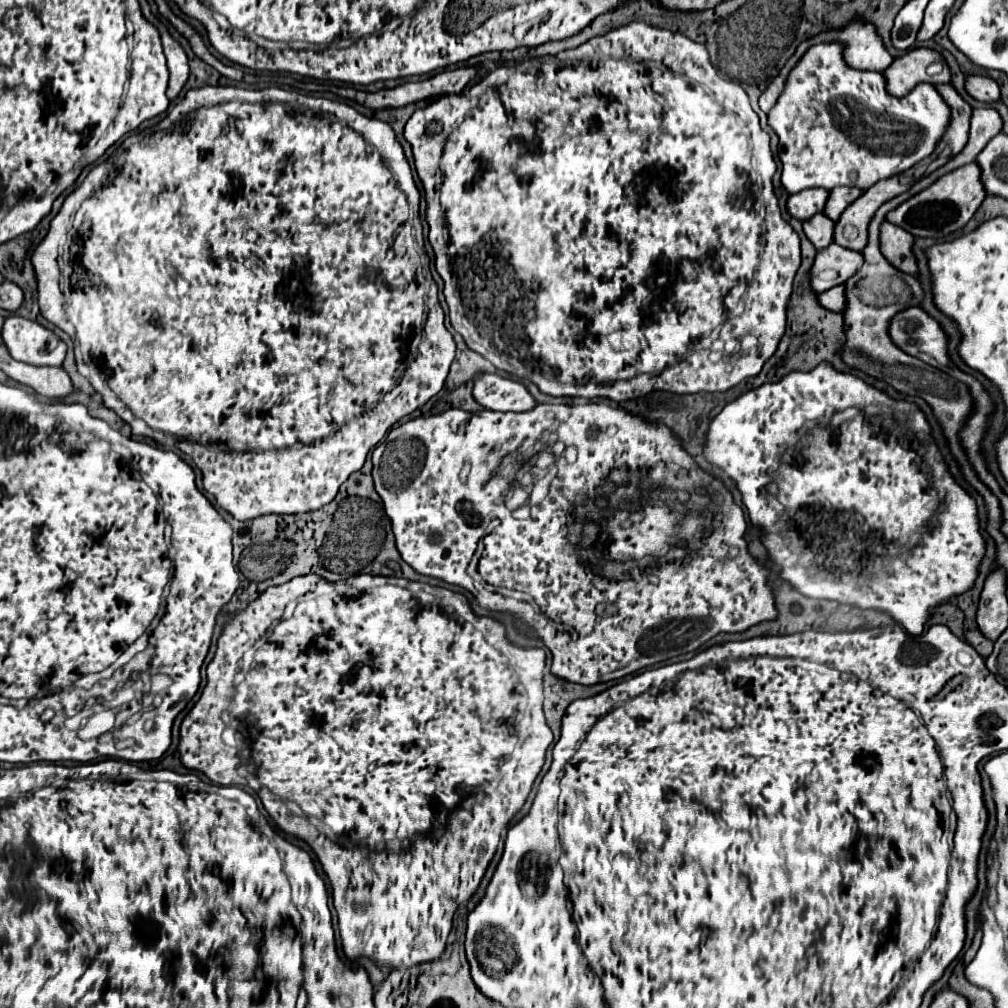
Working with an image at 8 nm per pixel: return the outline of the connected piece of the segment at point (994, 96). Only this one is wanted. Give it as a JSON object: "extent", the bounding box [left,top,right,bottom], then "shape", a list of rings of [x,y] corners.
{"extent":[965,76,999,102],"shape":[[[967,76],[967,82],[965,82],[965,88],[967,92],[981,100],[981,102],[997,102],[999,100],[999,84],[989,78],[989,76]]]}

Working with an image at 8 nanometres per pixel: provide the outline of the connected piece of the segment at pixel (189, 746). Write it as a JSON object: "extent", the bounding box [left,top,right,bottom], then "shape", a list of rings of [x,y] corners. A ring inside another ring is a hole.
{"extent":[177,574,553,968],"shape":[[[315,574],[297,576],[283,585],[269,587],[251,604],[247,604],[247,608],[237,610],[229,618],[229,622],[223,626],[223,632],[219,636],[215,658],[211,660],[211,664],[207,668],[207,686],[203,688],[201,698],[195,702],[195,706],[189,710],[189,714],[181,722],[181,730],[179,730],[181,738],[179,738],[177,750],[179,750],[181,762],[187,768],[201,770],[215,784],[251,786],[263,800],[263,806],[269,812],[269,816],[275,820],[275,824],[283,832],[305,840],[313,848],[313,852],[317,854],[317,858],[333,886],[333,906],[339,916],[339,932],[341,932],[343,952],[349,960],[357,960],[357,958],[365,956],[387,968],[399,968],[399,966],[411,968],[421,962],[431,962],[431,960],[439,958],[445,950],[445,944],[447,944],[449,932],[453,928],[453,920],[457,916],[459,906],[475,894],[491,858],[497,851],[497,844],[499,844],[503,830],[509,826],[511,818],[523,808],[523,804],[533,788],[533,782],[535,782],[537,774],[541,772],[541,766],[545,764],[545,752],[553,740],[553,732],[547,726],[543,712],[527,714],[527,706],[523,708],[523,712],[519,712],[519,704],[527,702],[527,694],[523,694],[523,684],[519,682],[517,674],[519,674],[519,670],[531,670],[531,674],[527,674],[527,682],[543,682],[546,652],[537,646],[535,648],[519,646],[519,650],[507,650],[507,656],[503,656],[479,632],[479,624],[475,624],[475,622],[479,622],[479,618],[491,618],[491,622],[499,622],[497,618],[491,616],[475,616],[467,598],[460,592],[421,582],[411,582],[404,578],[357,574],[357,576],[347,578],[345,582],[327,582],[325,578],[319,578]],[[295,600],[297,600],[297,608],[295,608],[293,616],[287,620],[279,620],[275,624],[275,628],[271,630],[271,634],[263,636],[267,632],[267,628],[271,626],[271,622],[281,617],[287,604],[295,602]],[[259,636],[263,636],[263,638],[259,640],[259,648],[255,650],[255,656],[253,656],[255,658],[253,670],[255,670],[255,674],[259,674],[259,678],[263,678],[263,682],[245,682],[243,686],[237,686],[235,696],[243,698],[243,702],[235,704],[235,700],[233,700],[233,704],[229,708],[229,714],[233,718],[231,722],[233,722],[233,728],[237,732],[237,742],[239,742],[237,750],[241,748],[239,758],[237,758],[237,750],[227,746],[221,740],[221,732],[225,728],[221,714],[223,714],[223,710],[227,710],[227,706],[231,702],[233,676],[241,666],[241,656],[245,650],[249,650],[255,644],[255,640]],[[517,712],[519,712],[519,750],[513,750],[517,744],[517,736],[515,736],[515,714]],[[495,776],[499,776],[499,782],[495,782],[495,786],[491,786],[491,790],[487,790],[487,794],[483,794],[485,786]],[[291,806],[301,806],[305,812],[305,818],[303,818],[303,814],[295,814],[295,810],[291,810]]]}

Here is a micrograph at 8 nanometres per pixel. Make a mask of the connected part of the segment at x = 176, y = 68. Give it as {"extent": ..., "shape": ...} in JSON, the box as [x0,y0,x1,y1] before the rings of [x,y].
{"extent":[155,20,191,100],"shape":[[[155,20],[155,24],[159,26],[161,38],[163,38],[163,52],[167,56],[167,66],[169,66],[169,90],[167,96],[173,100],[177,98],[177,94],[183,90],[191,70],[189,70],[189,58],[183,50],[183,46],[169,34],[169,26],[163,20]]]}

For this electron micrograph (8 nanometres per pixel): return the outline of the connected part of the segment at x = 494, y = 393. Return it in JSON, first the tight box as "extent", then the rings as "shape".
{"extent":[473,374,537,412],"shape":[[[483,374],[477,378],[473,396],[481,406],[501,412],[527,412],[537,406],[537,400],[521,382],[499,378],[497,374]]]}

